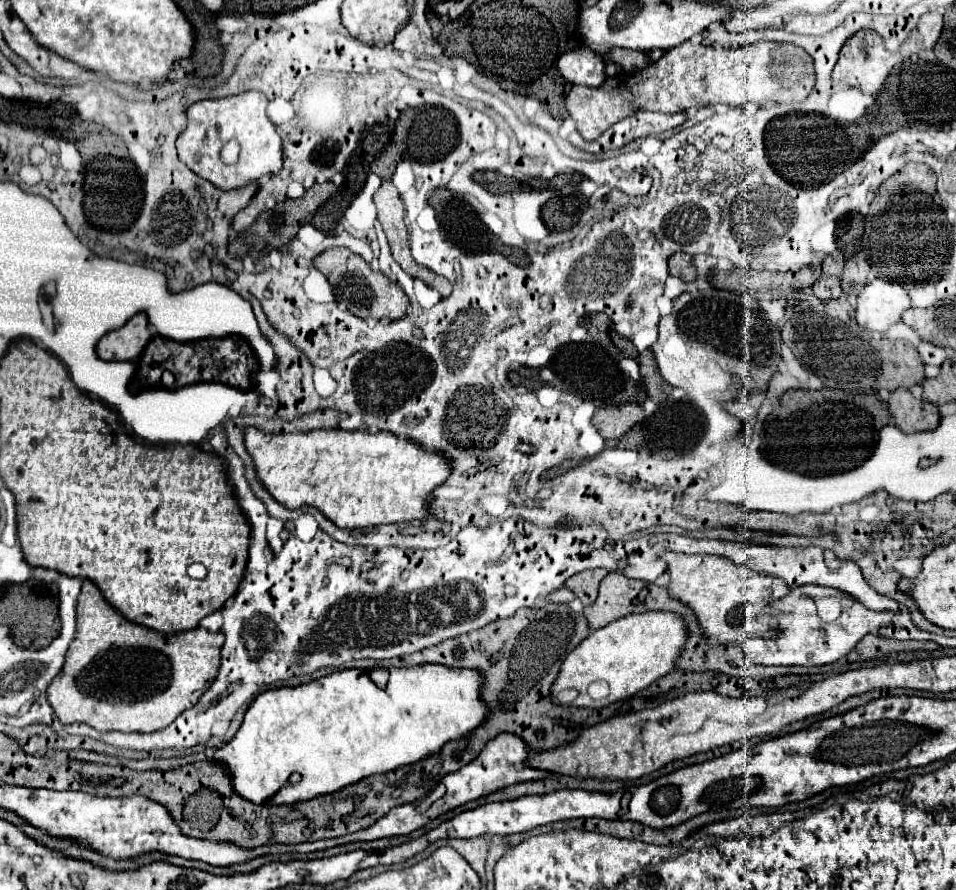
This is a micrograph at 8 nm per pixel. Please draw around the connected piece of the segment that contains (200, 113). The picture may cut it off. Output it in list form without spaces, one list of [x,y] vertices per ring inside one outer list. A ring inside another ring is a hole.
[[[250,90],[250,92],[242,92],[238,96],[224,96],[218,100],[200,100],[194,102],[188,110],[186,110],[186,128],[184,132],[178,136],[176,140],[176,148],[178,148],[178,156],[180,160],[200,178],[212,182],[214,186],[222,188],[222,190],[232,190],[232,188],[240,188],[248,182],[258,180],[262,174],[276,174],[282,168],[282,140],[280,134],[276,132],[276,126],[268,120],[266,116],[266,96],[258,90]],[[236,138],[240,142],[240,160],[232,166],[222,164],[220,160],[220,148],[230,140]]]

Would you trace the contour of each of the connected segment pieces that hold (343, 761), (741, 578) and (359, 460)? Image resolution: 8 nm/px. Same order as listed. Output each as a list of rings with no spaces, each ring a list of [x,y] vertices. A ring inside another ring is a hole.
[[[426,664],[426,666],[412,666],[412,668],[390,668],[390,680],[386,684],[386,688],[378,688],[370,674],[366,670],[356,670],[356,668],[350,668],[350,670],[338,670],[338,672],[332,672],[328,676],[322,676],[318,680],[312,680],[312,682],[306,682],[306,684],[300,684],[300,686],[286,686],[286,688],[270,688],[266,692],[262,692],[254,702],[252,706],[248,708],[246,716],[244,716],[244,722],[240,726],[240,730],[236,732],[236,736],[220,750],[216,750],[214,754],[214,760],[226,764],[230,776],[232,776],[232,784],[234,784],[234,790],[250,800],[250,802],[256,802],[256,804],[294,804],[294,802],[300,802],[300,800],[310,800],[310,798],[316,798],[318,794],[330,794],[330,792],[336,792],[348,784],[354,784],[358,782],[360,778],[366,778],[366,776],[372,776],[372,774],[384,774],[384,772],[390,772],[390,770],[396,770],[400,766],[406,766],[406,764],[412,764],[412,762],[418,762],[426,756],[432,756],[432,754],[440,754],[442,746],[450,740],[460,740],[460,738],[468,738],[476,726],[482,726],[482,722],[486,720],[486,702],[482,702],[482,672],[480,670],[454,670],[450,666],[438,666],[438,664]],[[292,772],[300,772],[302,774],[302,780],[294,786],[288,786],[288,778]]]
[[[664,552],[662,558],[668,562],[668,572],[672,582],[668,586],[670,594],[684,604],[688,604],[708,638],[710,644],[728,644],[728,642],[746,642],[752,636],[774,636],[778,630],[764,630],[760,622],[760,614],[768,608],[768,600],[784,598],[790,588],[780,578],[770,574],[756,574],[746,566],[738,566],[722,556],[710,554],[678,554],[678,552]]]
[[[256,428],[246,430],[246,448],[250,452],[250,456],[254,458],[256,470],[258,470],[258,478],[264,482],[264,486],[268,488],[268,492],[282,502],[288,508],[298,508],[302,504],[312,504],[318,510],[324,512],[326,518],[330,518],[336,526],[340,528],[368,528],[368,526],[380,526],[380,524],[392,524],[392,522],[410,522],[410,520],[424,520],[430,516],[430,500],[432,500],[432,492],[436,486],[444,484],[452,472],[452,460],[448,456],[444,456],[442,452],[430,452],[426,450],[422,444],[414,442],[414,440],[402,440],[392,432],[376,432],[370,434],[368,430],[356,430],[356,432],[348,432],[348,430],[312,430],[312,432],[292,432],[292,434],[264,434]]]

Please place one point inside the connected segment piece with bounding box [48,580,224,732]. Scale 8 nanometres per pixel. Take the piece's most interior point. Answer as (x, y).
(118, 675)

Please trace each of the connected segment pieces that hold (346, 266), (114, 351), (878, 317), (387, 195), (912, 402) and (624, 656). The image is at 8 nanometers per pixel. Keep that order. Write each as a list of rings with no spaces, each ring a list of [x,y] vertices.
[[[328,248],[320,256],[314,258],[314,266],[328,278],[328,282],[334,288],[334,298],[338,304],[342,304],[346,310],[360,318],[382,318],[388,316],[390,320],[398,320],[406,314],[408,296],[402,292],[398,284],[394,284],[390,278],[386,278],[382,272],[376,272],[368,266],[368,262],[350,252],[348,248]]]
[[[144,312],[130,318],[122,328],[108,332],[98,342],[98,356],[102,360],[138,360],[142,356],[144,346],[150,342],[154,334],[148,326],[148,316]]]
[[[872,280],[858,294],[856,322],[870,332],[884,332],[888,326],[900,320],[906,308],[910,308],[910,298],[900,284]]]
[[[382,182],[382,186],[374,194],[374,204],[378,208],[378,220],[388,236],[392,256],[400,264],[400,268],[406,274],[420,278],[426,286],[438,290],[442,298],[448,296],[452,292],[452,284],[444,276],[428,270],[422,264],[416,264],[410,254],[410,242],[408,242],[408,232],[404,224],[404,204],[392,182]]]
[[[898,388],[888,396],[890,420],[904,432],[932,430],[938,426],[938,408],[926,400],[914,398],[906,388]]]
[[[652,610],[650,614],[628,614],[618,622],[592,630],[590,636],[566,656],[552,694],[566,688],[578,690],[578,698],[574,700],[578,708],[604,708],[630,698],[672,670],[686,640],[688,628],[680,614]]]

